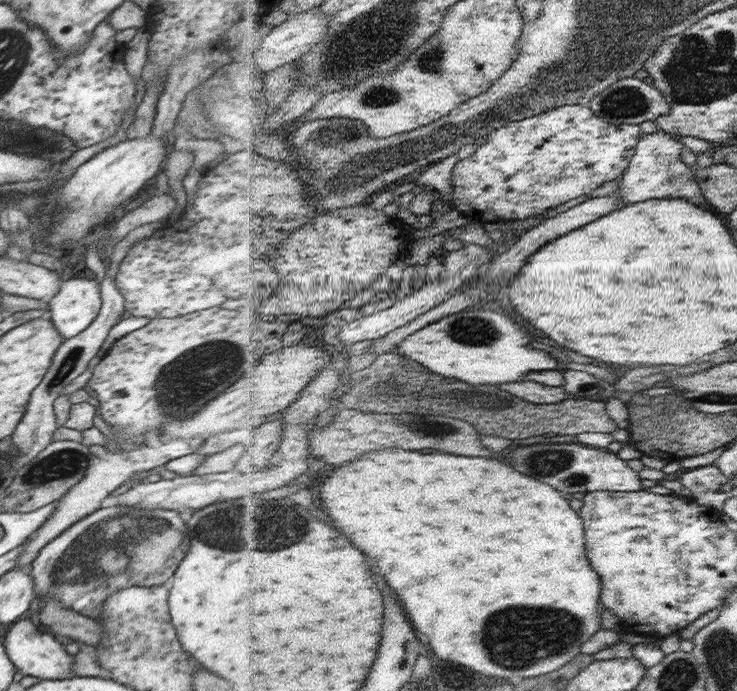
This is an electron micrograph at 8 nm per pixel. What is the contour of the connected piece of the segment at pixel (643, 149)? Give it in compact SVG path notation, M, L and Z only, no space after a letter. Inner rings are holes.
M658 129L655 133L644 134L643 140L637 148L631 168L623 176L619 195L623 198L621 208L651 199L688 199L688 202L707 204L708 200L695 178L693 170L682 158L682 150L686 144L682 143L681 135L673 135L668 131Z

